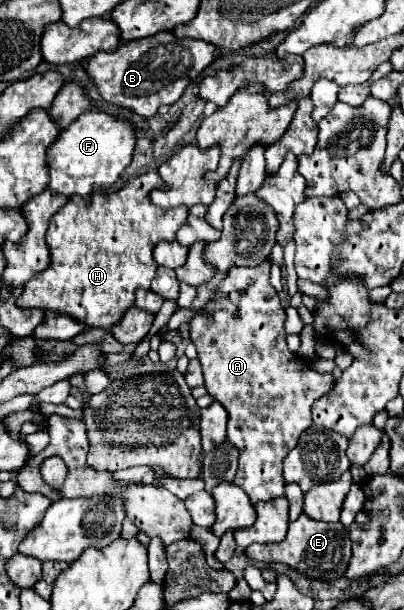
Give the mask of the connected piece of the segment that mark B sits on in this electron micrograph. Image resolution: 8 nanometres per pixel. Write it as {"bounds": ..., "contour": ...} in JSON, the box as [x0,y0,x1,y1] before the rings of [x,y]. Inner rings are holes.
{"bounds":[86,32,216,118],"contour":[[[160,32],[150,38],[140,38],[120,44],[114,52],[98,52],[86,64],[86,74],[94,82],[98,94],[110,106],[126,108],[142,118],[152,118],[160,106],[174,104],[186,86],[198,78],[198,74],[214,60],[216,46],[178,38],[172,32]]]}

